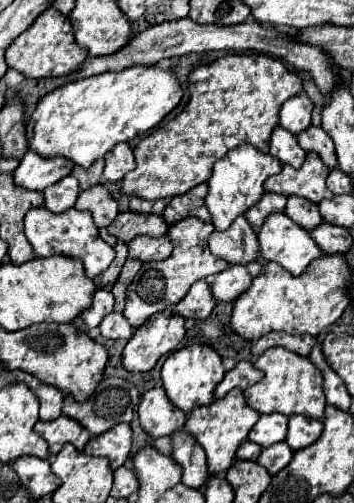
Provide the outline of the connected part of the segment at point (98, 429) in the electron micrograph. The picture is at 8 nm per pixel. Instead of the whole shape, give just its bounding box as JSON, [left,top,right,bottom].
[62,377,138,435]

